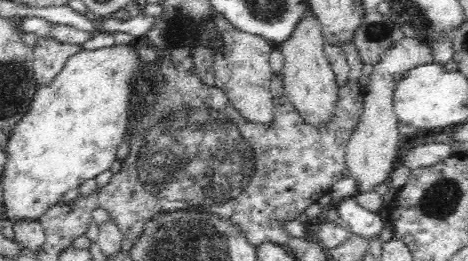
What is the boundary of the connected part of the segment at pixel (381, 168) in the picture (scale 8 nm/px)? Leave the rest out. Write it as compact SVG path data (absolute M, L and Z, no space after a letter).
M401 38L373 67L368 75L369 84L364 90L363 112L355 132L346 146L346 167L351 178L357 182L356 193L368 193L378 184L386 183L396 169L398 157L399 121L392 109L392 96L396 83L403 79L405 73L414 67L433 63L433 49L429 43L415 38Z

